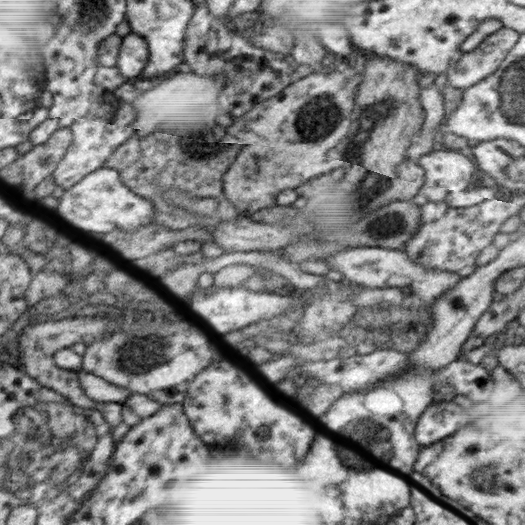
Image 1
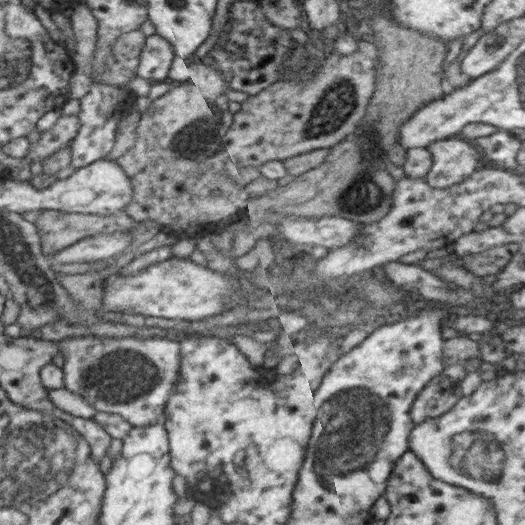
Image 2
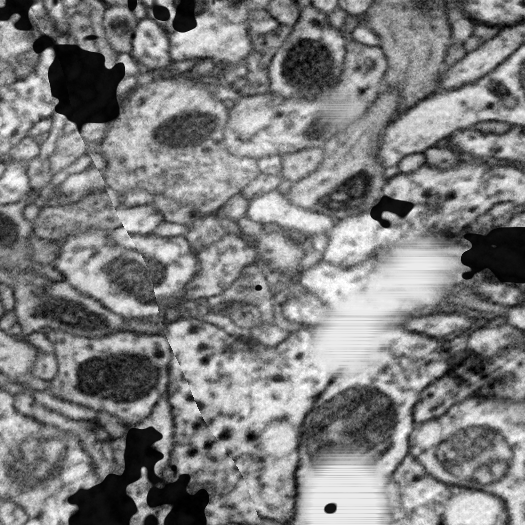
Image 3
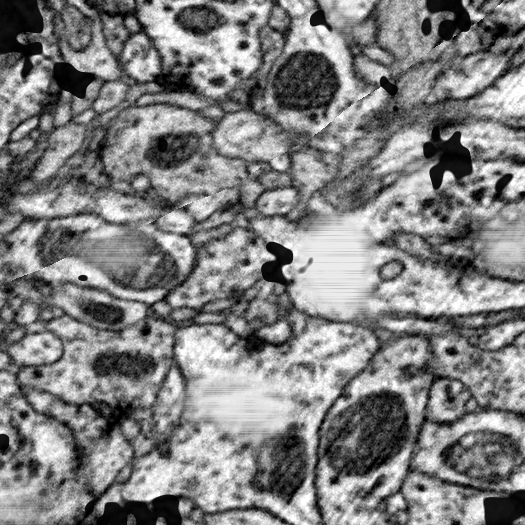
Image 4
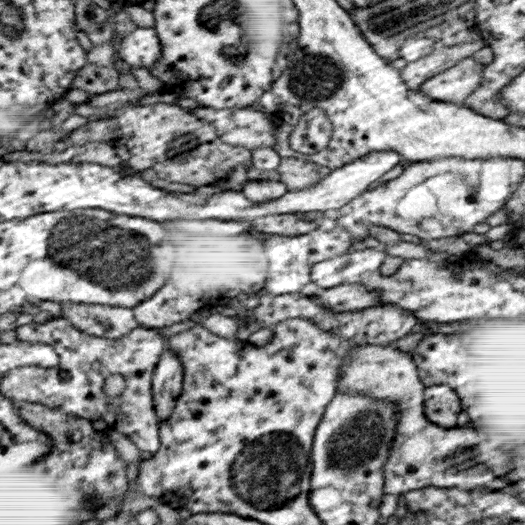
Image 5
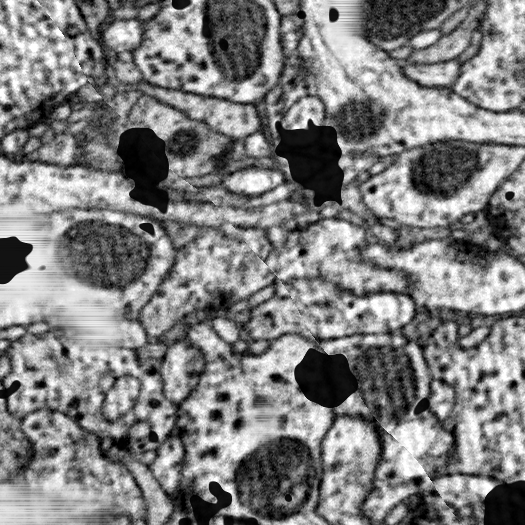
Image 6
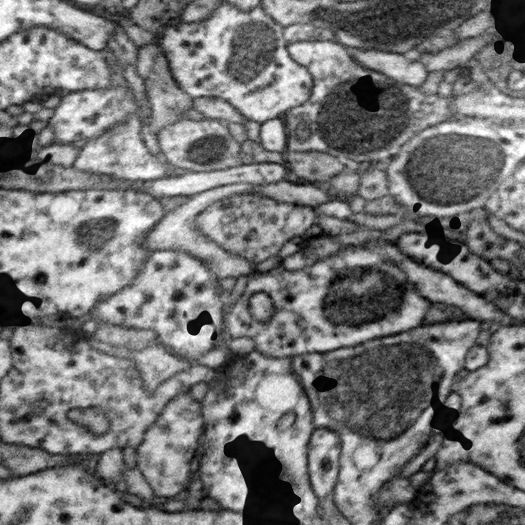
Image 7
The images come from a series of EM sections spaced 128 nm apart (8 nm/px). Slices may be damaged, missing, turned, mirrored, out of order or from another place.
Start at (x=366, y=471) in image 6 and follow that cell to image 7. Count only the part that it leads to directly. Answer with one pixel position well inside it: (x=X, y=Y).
(x=325, y=454)

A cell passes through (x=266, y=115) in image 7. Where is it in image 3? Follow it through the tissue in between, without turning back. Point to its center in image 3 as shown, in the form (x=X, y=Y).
(x=202, y=23)

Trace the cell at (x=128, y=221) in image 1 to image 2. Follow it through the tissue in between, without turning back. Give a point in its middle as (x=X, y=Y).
(x=102, y=189)

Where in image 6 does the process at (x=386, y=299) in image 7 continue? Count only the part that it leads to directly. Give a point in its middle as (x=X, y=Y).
(x=327, y=312)

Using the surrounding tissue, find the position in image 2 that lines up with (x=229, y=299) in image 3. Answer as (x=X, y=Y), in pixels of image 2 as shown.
(x=237, y=316)

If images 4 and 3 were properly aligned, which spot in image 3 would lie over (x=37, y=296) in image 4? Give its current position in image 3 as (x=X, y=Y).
(x=31, y=310)

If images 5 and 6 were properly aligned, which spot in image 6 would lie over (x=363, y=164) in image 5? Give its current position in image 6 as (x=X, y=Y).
(x=357, y=157)

